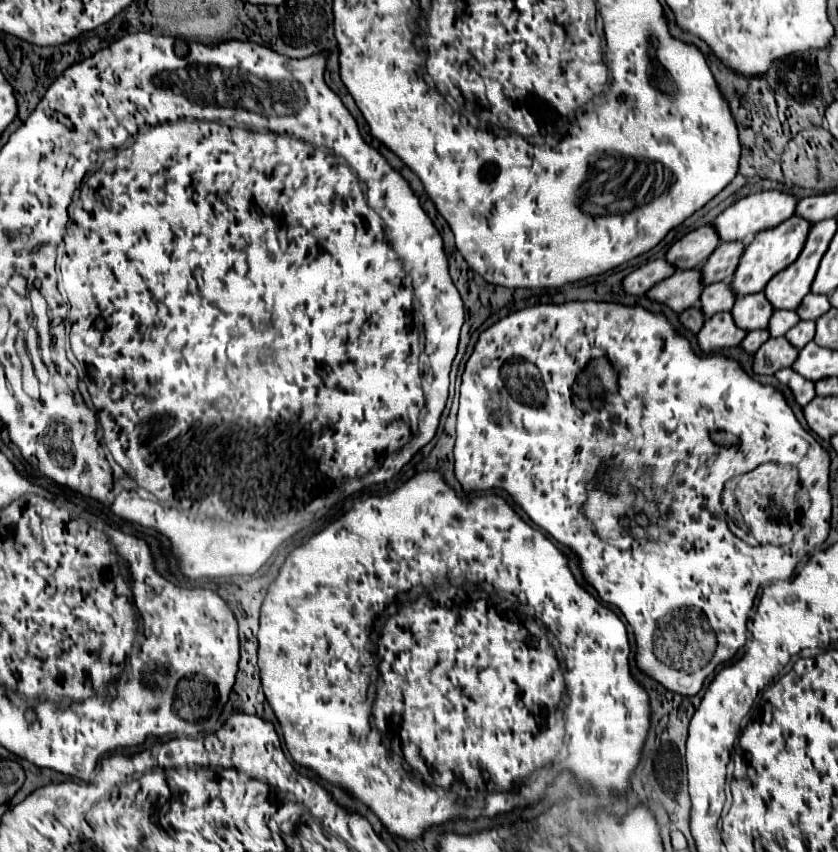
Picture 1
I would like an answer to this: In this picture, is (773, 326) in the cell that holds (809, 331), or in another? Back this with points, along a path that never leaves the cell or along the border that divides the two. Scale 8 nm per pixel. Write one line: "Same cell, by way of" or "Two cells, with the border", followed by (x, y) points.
Two cells, with the border (784, 336), (787, 333), (787, 330), (793, 328), (793, 326), (795, 326), (795, 324), (798, 324), (800, 321)

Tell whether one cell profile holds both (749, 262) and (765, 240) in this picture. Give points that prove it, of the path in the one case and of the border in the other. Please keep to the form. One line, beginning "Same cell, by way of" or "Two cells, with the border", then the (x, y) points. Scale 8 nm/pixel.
Same cell, by way of (750, 257), (765, 248)

